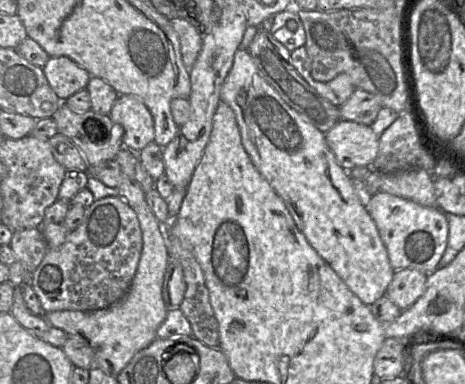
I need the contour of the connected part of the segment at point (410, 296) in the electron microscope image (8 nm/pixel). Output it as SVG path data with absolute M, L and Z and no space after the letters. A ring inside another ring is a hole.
M412 268L396 270L385 295L405 310L424 294L427 275Z

